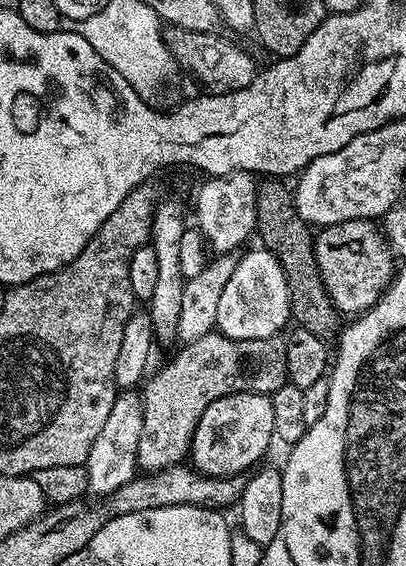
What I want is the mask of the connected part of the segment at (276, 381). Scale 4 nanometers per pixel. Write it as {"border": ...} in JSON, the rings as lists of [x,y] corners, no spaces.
{"border":[[[212,331],[201,335],[201,339],[180,344],[172,361],[167,361],[159,370],[152,372],[142,382],[141,400],[143,402],[143,422],[141,423],[141,441],[137,443],[136,462],[140,470],[156,473],[170,465],[178,465],[191,452],[193,431],[205,415],[205,407],[222,397],[234,393],[266,393],[272,395],[283,385],[288,384],[285,367],[285,351],[278,340],[249,339],[238,341],[229,339],[225,334]]]}

